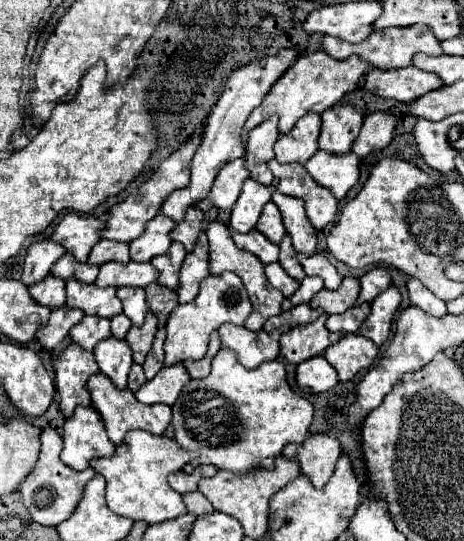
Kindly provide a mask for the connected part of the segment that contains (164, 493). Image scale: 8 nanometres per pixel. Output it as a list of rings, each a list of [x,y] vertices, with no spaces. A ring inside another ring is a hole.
[[[133,431],[129,437],[125,437],[125,441],[117,447],[115,455],[109,457],[109,459],[93,459],[91,461],[91,467],[101,473],[105,479],[107,479],[107,505],[113,513],[117,515],[123,515],[123,517],[129,517],[133,521],[145,521],[147,525],[153,525],[153,523],[161,523],[161,521],[169,521],[169,519],[175,519],[179,515],[185,515],[187,513],[187,507],[183,503],[183,497],[177,495],[169,483],[167,483],[167,477],[175,471],[181,471],[181,467],[185,463],[189,463],[191,459],[195,459],[197,453],[193,451],[185,451],[181,449],[173,439],[161,435],[149,435],[145,431]]]

